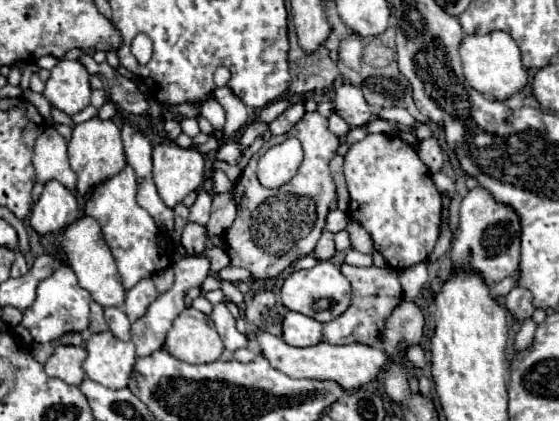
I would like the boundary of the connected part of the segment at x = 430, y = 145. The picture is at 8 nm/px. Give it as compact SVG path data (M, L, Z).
M430 137L426 141L420 141L420 145L416 147L420 159L426 163L426 167L430 169L430 173L438 173L444 165L444 153L442 153L442 147L438 143L438 139Z

